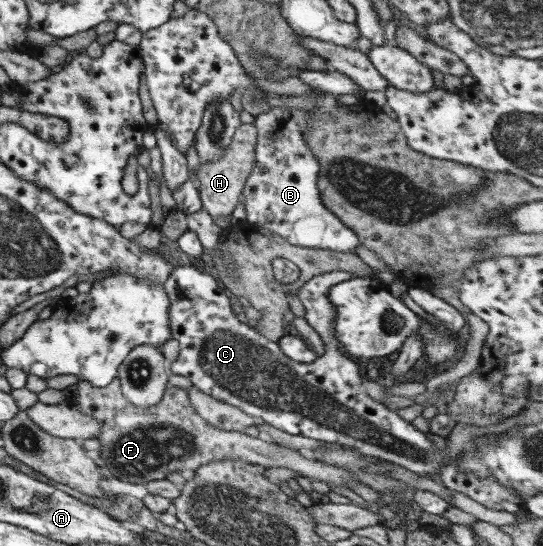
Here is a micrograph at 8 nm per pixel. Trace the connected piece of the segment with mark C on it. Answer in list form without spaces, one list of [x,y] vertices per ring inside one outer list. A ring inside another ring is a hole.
[[[194,266],[177,267],[170,274],[170,278],[164,284],[164,290],[170,300],[170,332],[172,339],[176,339],[180,346],[178,357],[169,364],[172,374],[184,375],[194,384],[196,389],[206,393],[214,399],[238,407],[246,415],[250,415],[261,423],[269,423],[282,431],[292,435],[302,435],[318,441],[336,442],[347,448],[357,449],[360,453],[373,456],[380,460],[401,465],[416,474],[431,473],[440,474],[442,485],[485,505],[488,509],[496,511],[508,511],[518,513],[525,509],[526,500],[519,496],[519,491],[500,485],[493,475],[486,478],[478,478],[470,471],[461,471],[455,461],[445,461],[444,451],[436,452],[434,443],[426,436],[426,433],[414,428],[412,424],[398,416],[397,412],[390,410],[386,405],[372,400],[361,383],[361,377],[356,362],[352,362],[344,352],[340,352],[341,346],[334,336],[336,327],[335,307],[330,304],[327,293],[330,287],[336,283],[354,279],[356,275],[344,271],[324,273],[310,279],[299,288],[298,296],[304,305],[304,318],[308,319],[313,326],[318,327],[319,335],[326,351],[312,363],[298,363],[286,357],[277,342],[267,340],[258,335],[249,324],[241,323],[230,306],[228,293],[222,291],[216,279],[210,274],[198,271]]]

